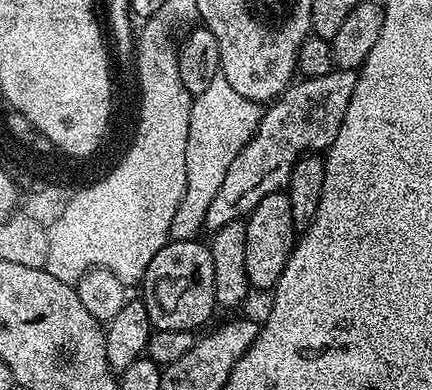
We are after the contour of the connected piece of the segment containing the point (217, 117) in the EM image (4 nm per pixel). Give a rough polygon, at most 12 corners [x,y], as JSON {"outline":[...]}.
{"outline":[[223,75],[194,98],[171,240],[201,236],[261,102]]}

